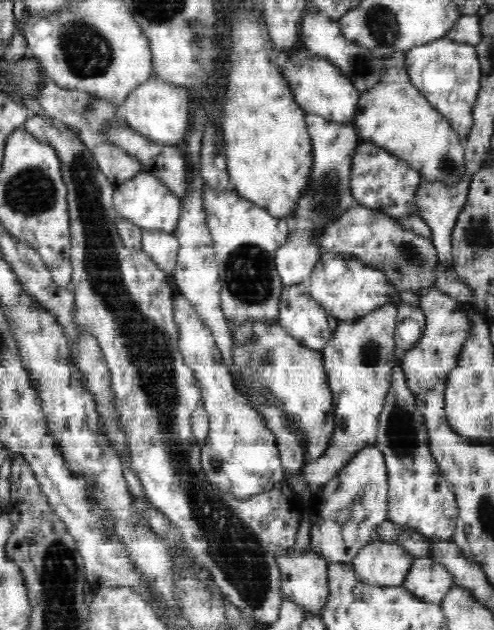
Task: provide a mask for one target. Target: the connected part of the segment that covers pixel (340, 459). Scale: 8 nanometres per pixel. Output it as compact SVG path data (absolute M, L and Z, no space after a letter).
M393 302L379 305L354 320L338 322L322 355L336 403L337 424L329 448L317 460L306 462L301 469L303 479L311 485L311 493L321 490L352 458L369 447L376 446L378 422L389 394L395 365L394 332L398 310Z

